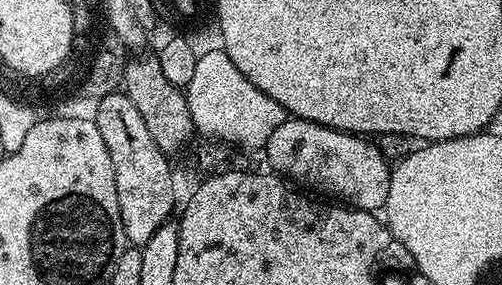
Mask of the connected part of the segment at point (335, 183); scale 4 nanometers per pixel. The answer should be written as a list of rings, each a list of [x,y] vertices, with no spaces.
[[[290,116],[267,139],[263,154],[269,160],[268,168],[274,174],[288,179],[294,186],[306,190],[318,189],[329,196],[326,198],[340,199],[355,209],[384,210],[391,162],[381,154],[372,140],[364,136],[343,133],[340,129],[329,129],[314,121]]]

